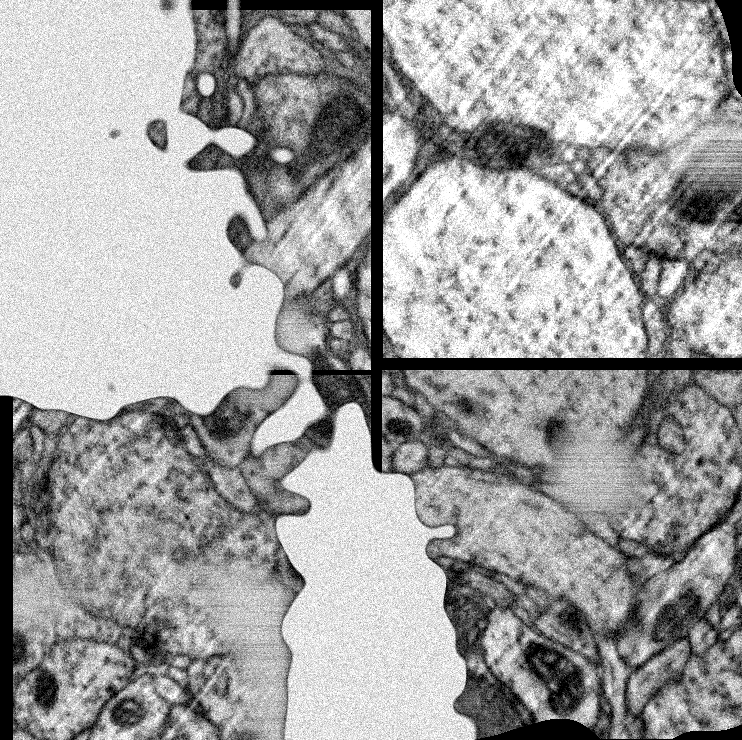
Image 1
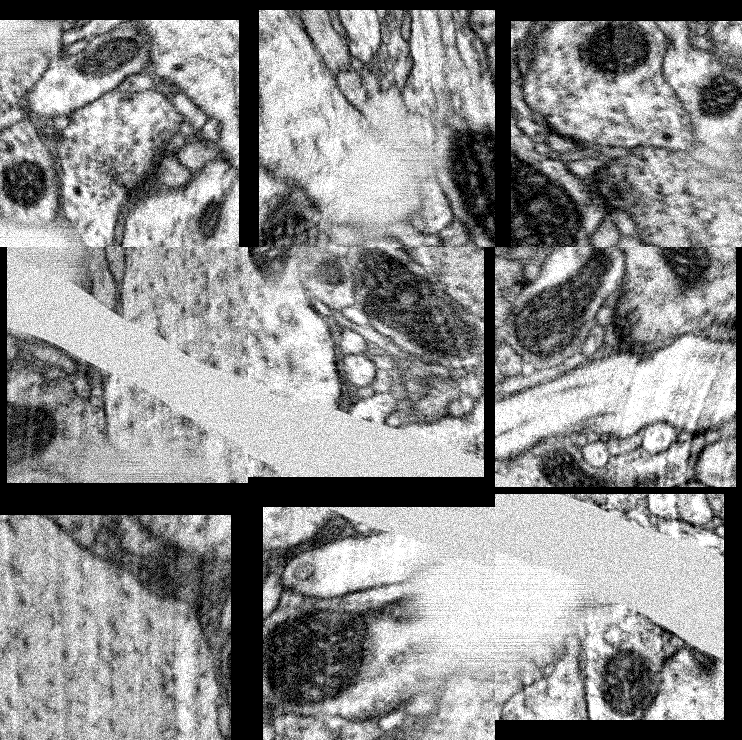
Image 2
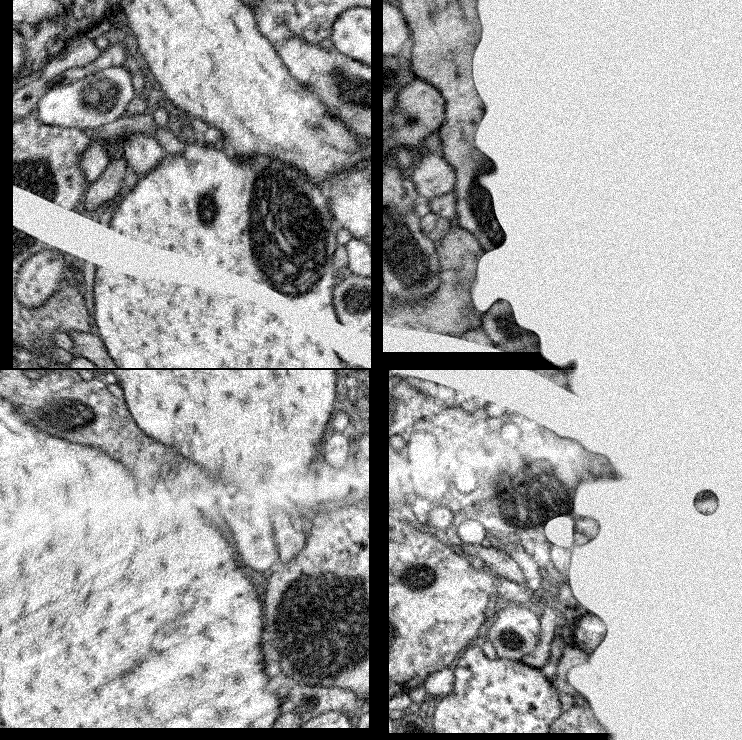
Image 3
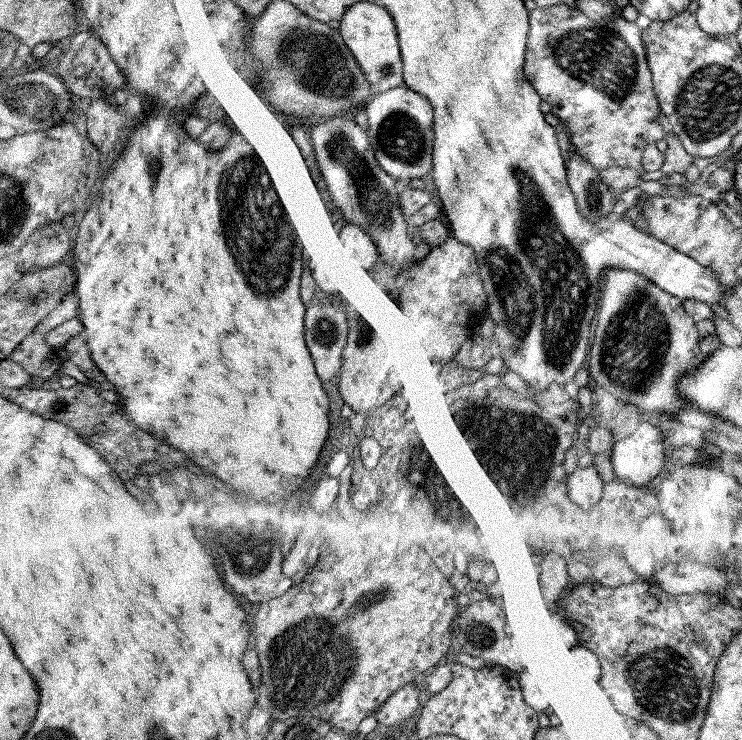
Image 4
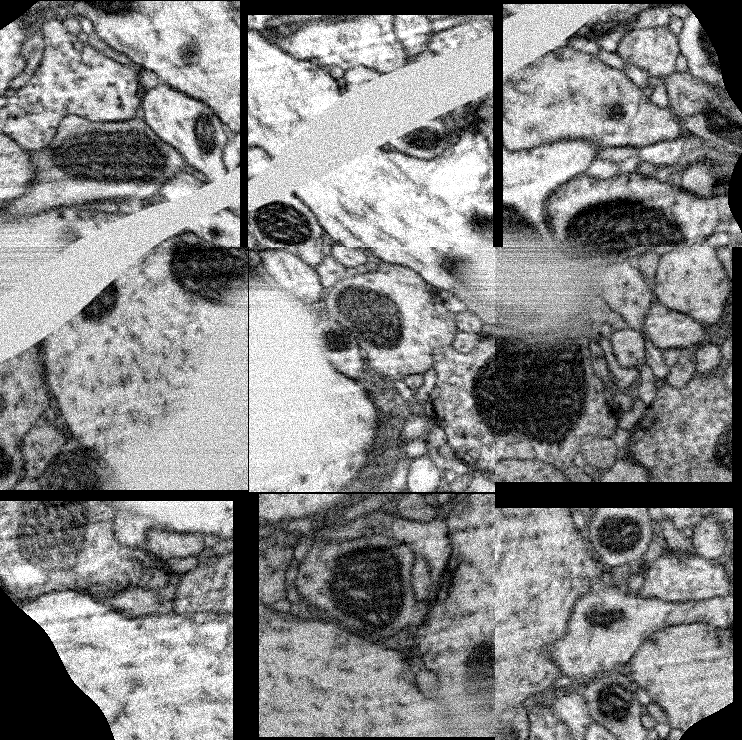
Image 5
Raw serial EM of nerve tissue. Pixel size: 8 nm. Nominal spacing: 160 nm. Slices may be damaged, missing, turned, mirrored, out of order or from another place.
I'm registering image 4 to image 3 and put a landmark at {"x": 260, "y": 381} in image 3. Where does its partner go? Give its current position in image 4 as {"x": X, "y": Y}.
{"x": 258, "y": 411}

